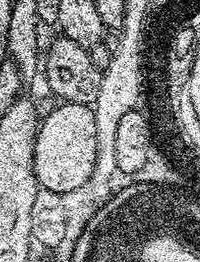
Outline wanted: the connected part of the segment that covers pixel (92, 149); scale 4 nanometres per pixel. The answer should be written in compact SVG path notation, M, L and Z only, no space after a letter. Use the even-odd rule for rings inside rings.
M89 104L57 105L50 113L41 117L34 151L34 169L39 185L50 194L76 190L84 185L92 175L92 170L99 167L98 148L100 142L96 138L96 118L93 107Z

